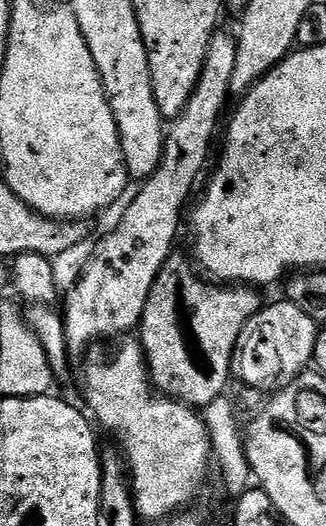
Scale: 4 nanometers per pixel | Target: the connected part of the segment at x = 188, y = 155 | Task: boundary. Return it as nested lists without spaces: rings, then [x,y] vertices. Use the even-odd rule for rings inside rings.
[[[217,31],[212,37],[204,70],[186,107],[173,120],[176,122],[167,126],[160,166],[143,182],[144,190],[129,203],[120,226],[101,239],[84,274],[77,279],[68,298],[63,298],[62,316],[69,342],[88,345],[103,337],[119,338],[131,334],[128,332],[131,329],[133,332],[143,321],[154,281],[173,256],[172,244],[180,233],[184,204],[191,199],[196,180],[205,176],[204,168],[212,153],[220,116],[232,97],[234,63],[238,63],[237,34],[224,32]]]

